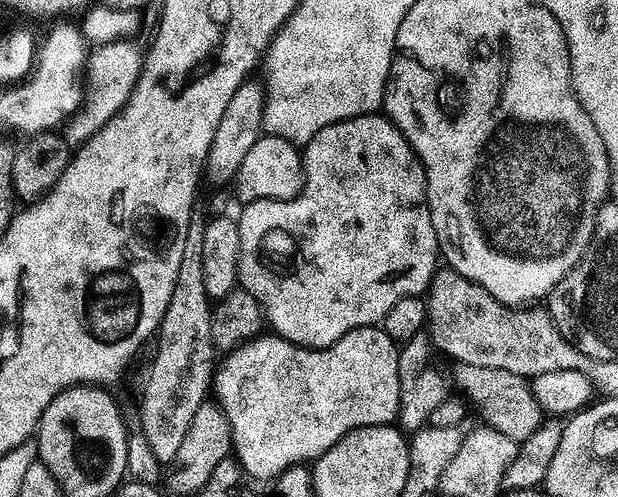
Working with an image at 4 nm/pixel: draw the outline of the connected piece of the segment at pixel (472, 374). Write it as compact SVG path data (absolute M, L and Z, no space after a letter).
M457 364L455 368L456 381L464 388L463 396L475 408L476 405L480 408L483 420L491 429L502 431L502 435L514 439L517 443L530 439L530 435L538 431L542 424L542 410L538 399L534 397L529 378L490 367Z

